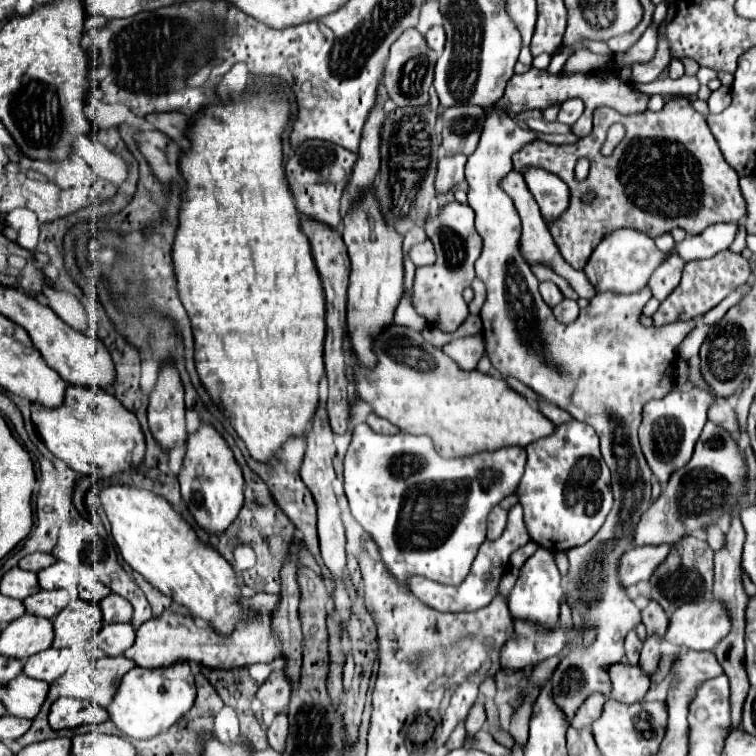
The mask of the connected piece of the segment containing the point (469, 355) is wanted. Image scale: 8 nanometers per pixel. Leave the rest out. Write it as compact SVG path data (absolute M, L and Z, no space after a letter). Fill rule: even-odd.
M475 335L475 337L455 339L455 341L447 343L443 347L443 351L459 365L459 369L471 371L477 367L477 361L483 357L485 345L483 345L483 339L479 335Z

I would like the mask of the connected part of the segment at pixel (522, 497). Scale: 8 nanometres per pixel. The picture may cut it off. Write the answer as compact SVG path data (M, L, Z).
M569 421L555 427L555 433L529 443L527 467L519 483L519 503L525 511L525 525L531 539L557 553L587 543L605 523L611 507L611 475L599 451L599 439L589 425Z

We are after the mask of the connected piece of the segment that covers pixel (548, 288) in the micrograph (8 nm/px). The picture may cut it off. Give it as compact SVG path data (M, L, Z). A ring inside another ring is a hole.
M551 281L539 283L539 293L541 293L543 301L545 301L549 307L555 307L555 305L557 305L557 303L563 299L563 295L561 295L559 287L557 287L555 283L551 283Z

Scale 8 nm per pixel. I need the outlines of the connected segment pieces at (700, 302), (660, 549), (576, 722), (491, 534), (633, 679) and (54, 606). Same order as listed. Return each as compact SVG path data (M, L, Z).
M721 251L711 259L699 259L699 261L687 263L683 269L683 279L681 279L679 287L655 311L653 325L663 327L667 323L697 319L697 317L705 315L719 301L723 301L731 291L743 287L749 281L749 275L751 275L751 263L731 251Z
M643 545L629 549L617 565L617 577L623 587L647 581L653 569L667 557L669 545Z
M601 693L591 695L591 697L579 707L579 711L575 713L571 725L573 725L573 727L579 727L579 729L589 727L589 725L591 725L595 719L599 719L599 715L603 713L603 703L605 703L605 695L601 695Z
M499 505L495 506L487 518L487 534L488 540L495 540L501 535L506 527L508 511L502 509Z
M619 661L609 667L609 677L613 683L613 689L609 693L609 699L615 699L619 703L637 703L643 701L647 689L649 689L649 677L635 665L629 665L625 661Z
M55 589L55 591L39 591L27 599L23 599L23 605L27 613L37 615L37 617L47 617L53 619L69 601L67 591Z

